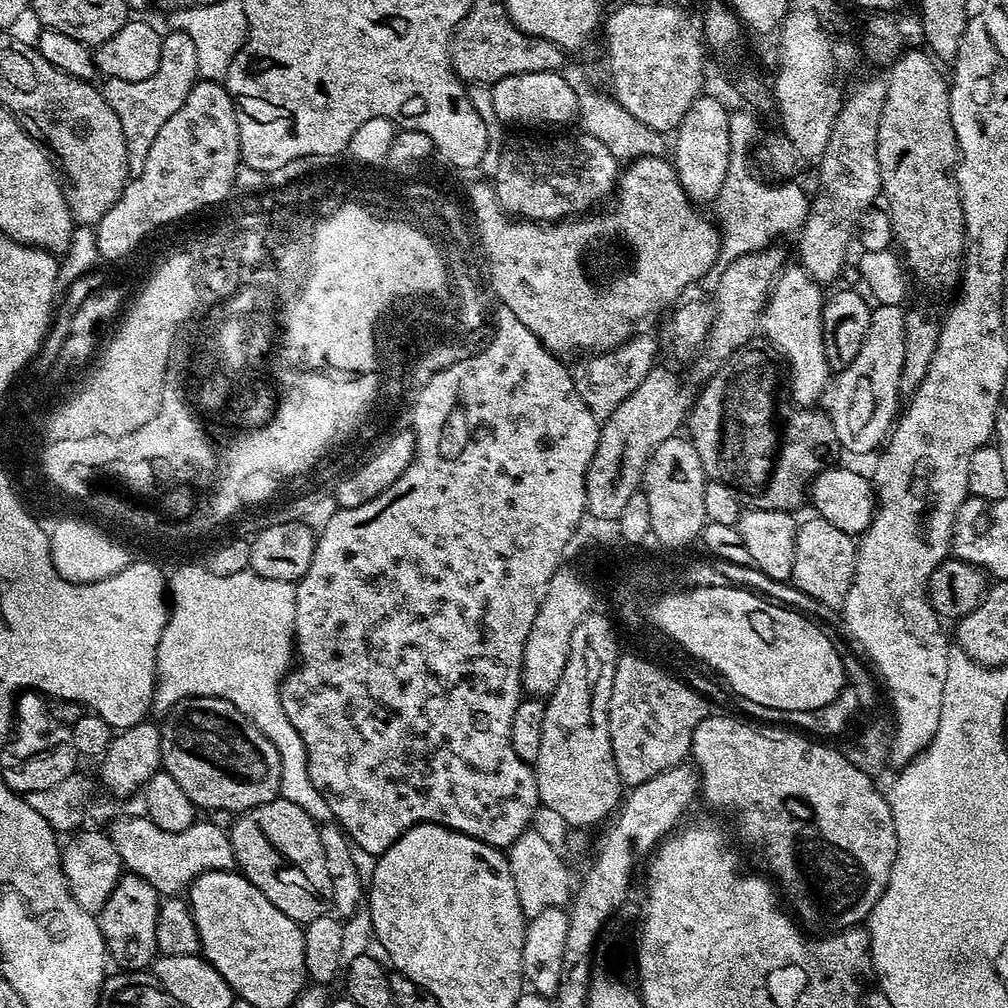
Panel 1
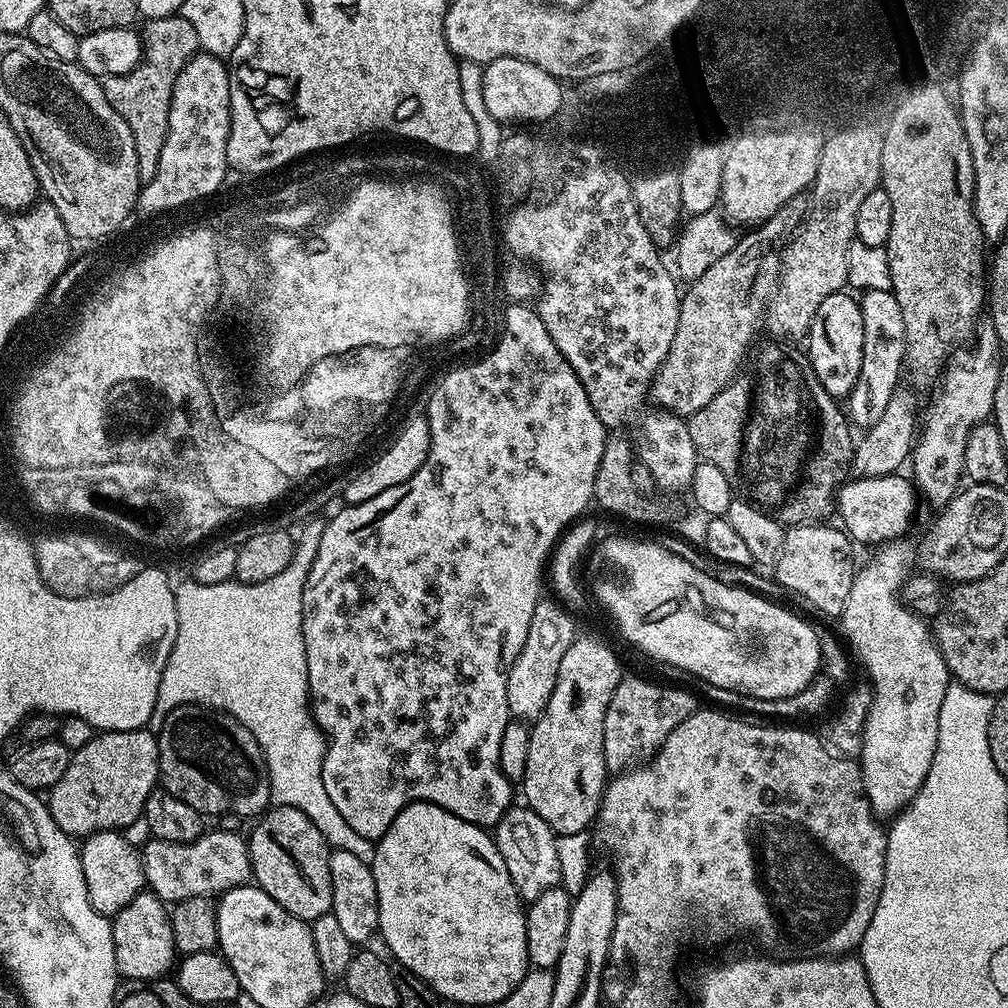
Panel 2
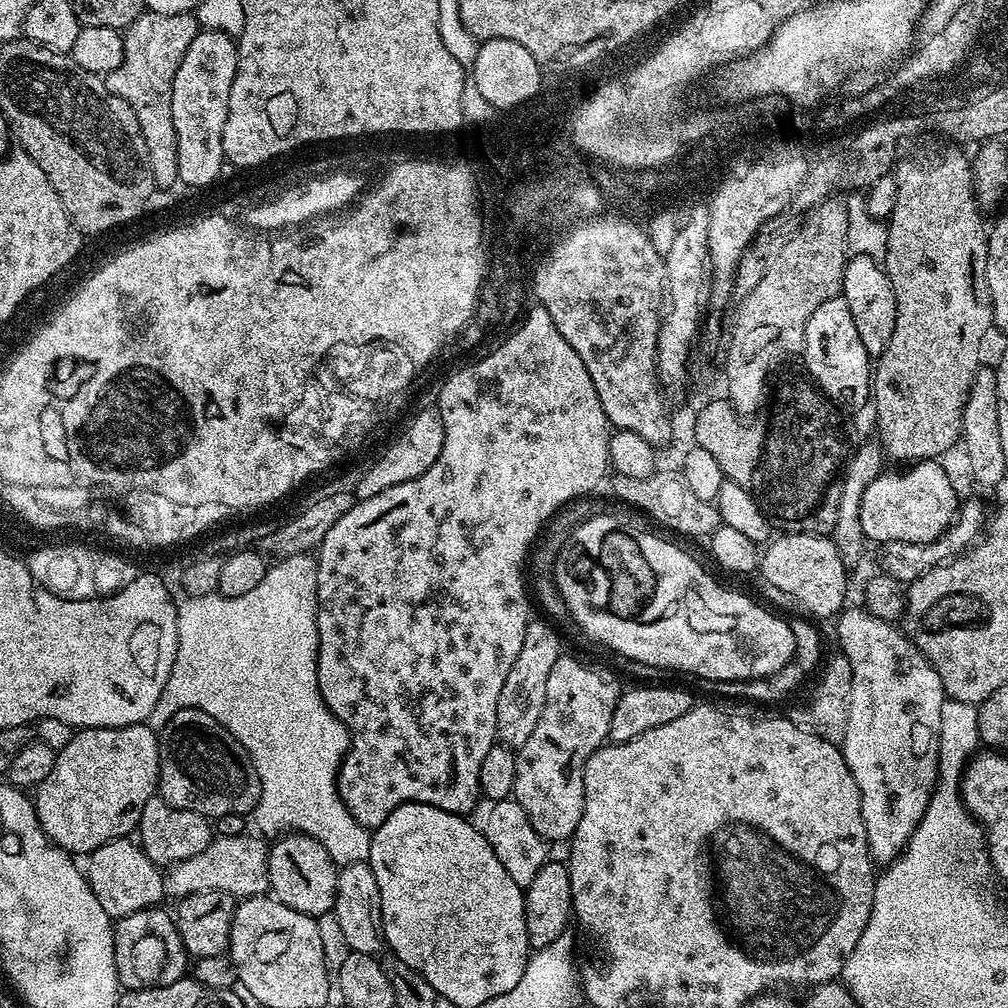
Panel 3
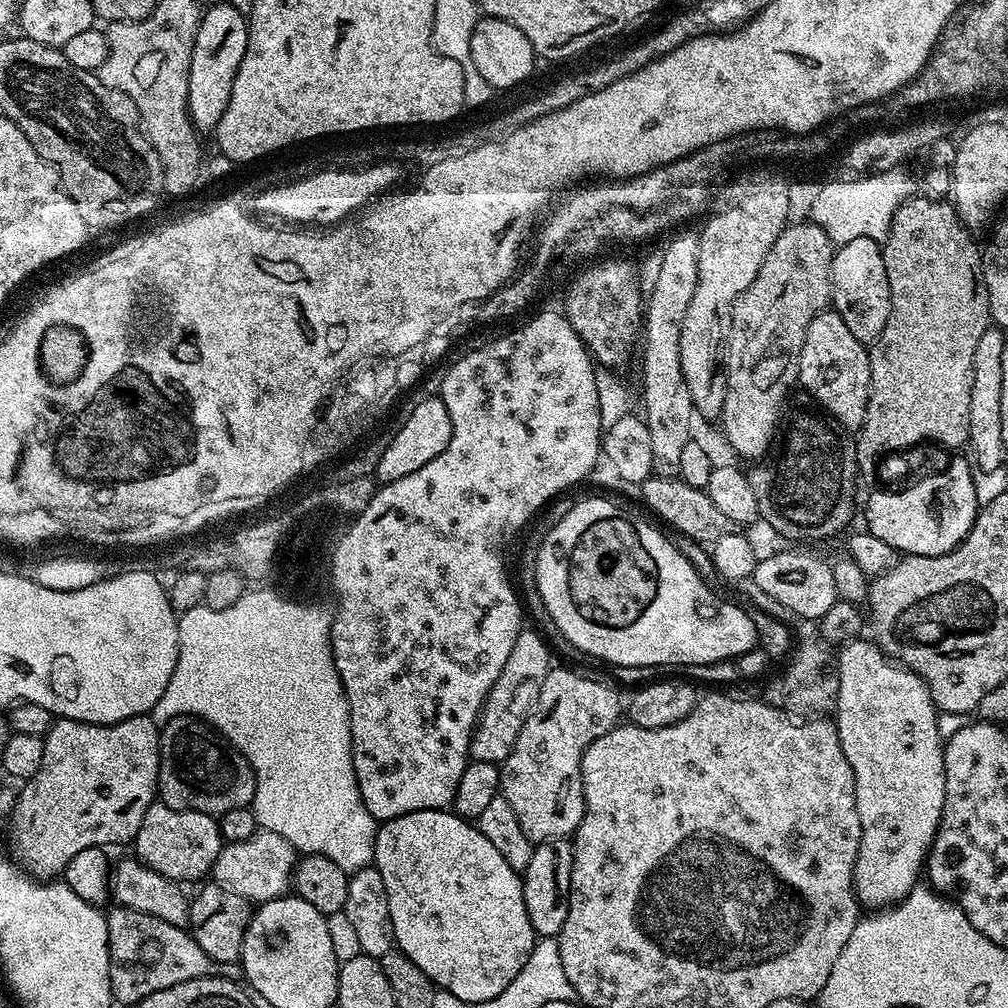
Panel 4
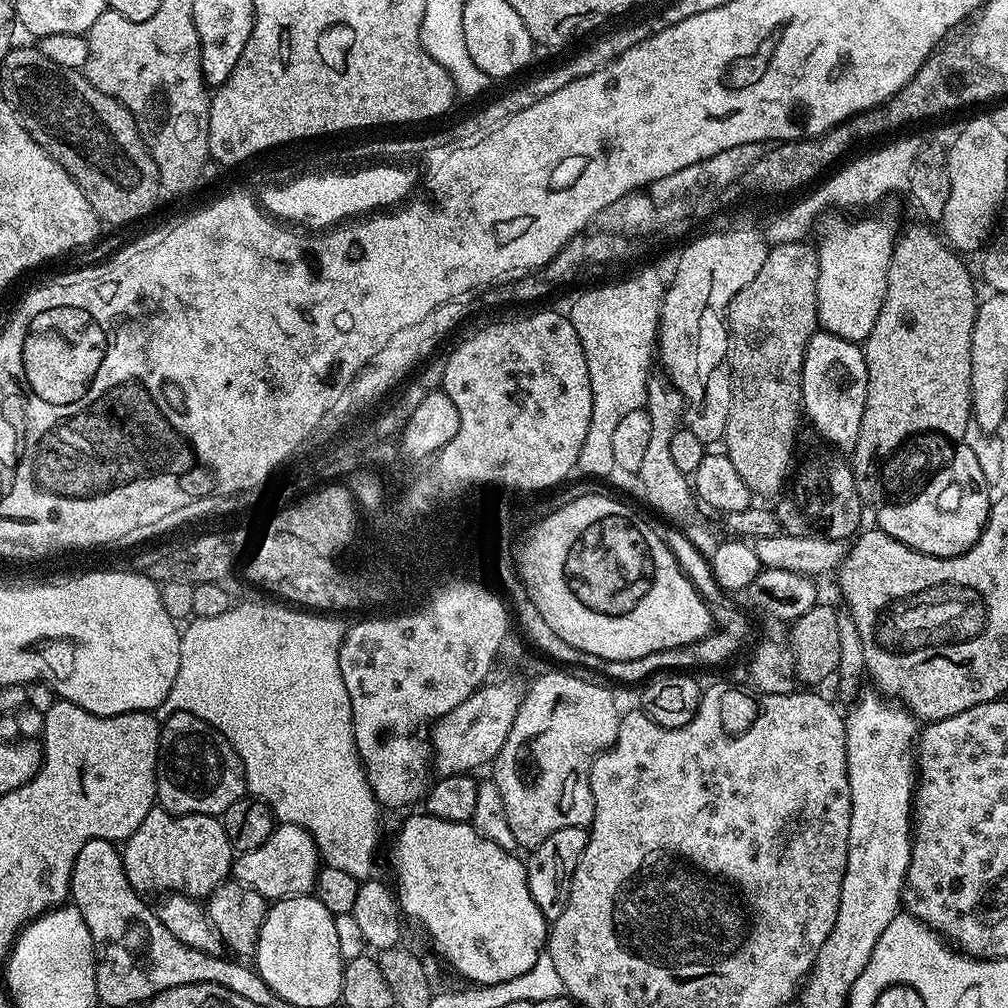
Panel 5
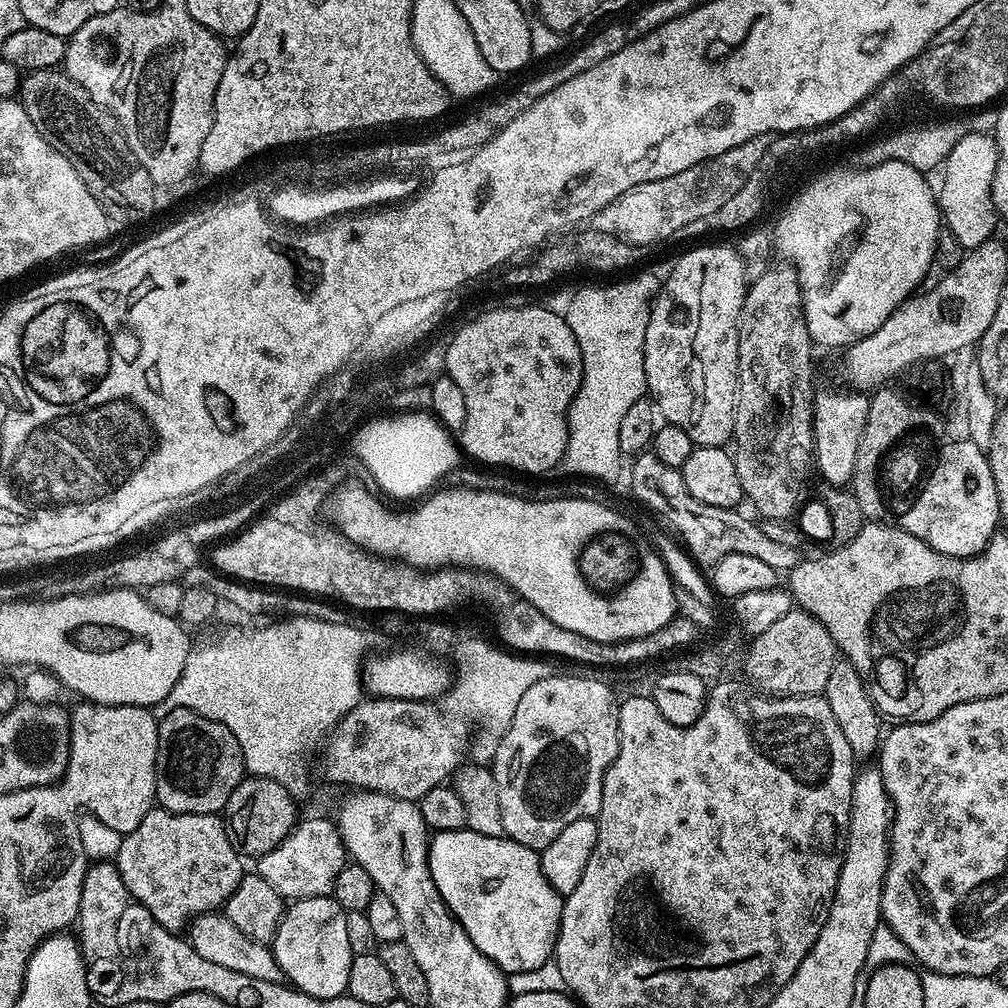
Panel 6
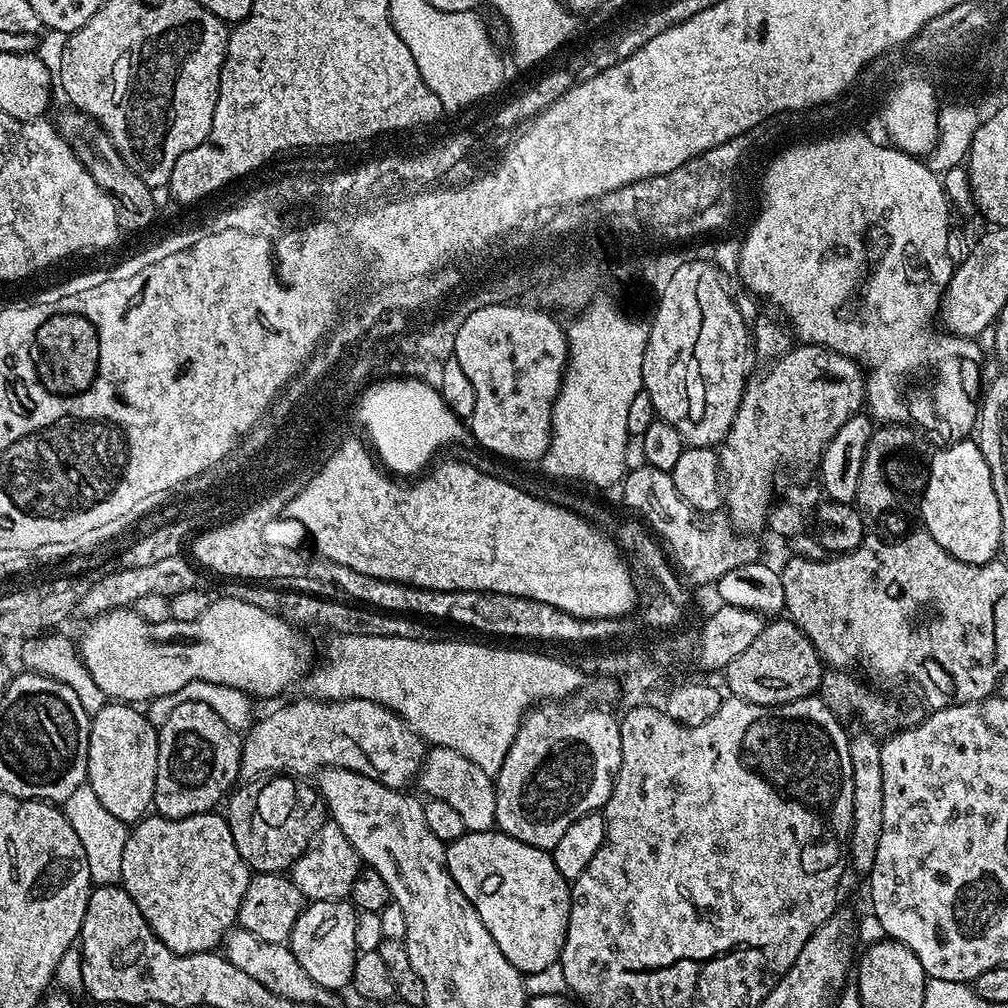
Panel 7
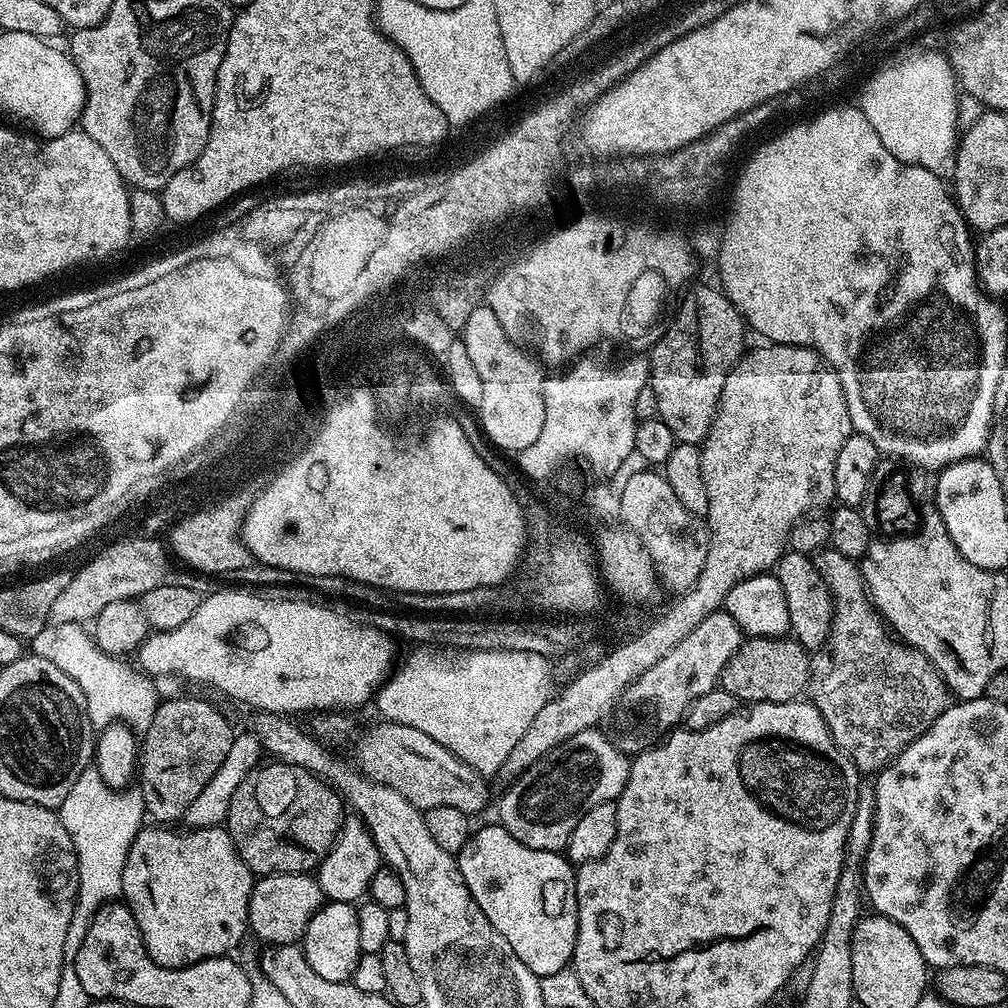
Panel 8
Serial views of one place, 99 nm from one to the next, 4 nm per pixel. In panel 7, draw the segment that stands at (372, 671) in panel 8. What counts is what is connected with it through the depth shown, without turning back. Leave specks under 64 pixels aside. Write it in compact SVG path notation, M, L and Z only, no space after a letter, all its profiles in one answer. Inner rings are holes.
M221 595L219 599L213 599L206 606L206 611L199 618L194 618L194 622L170 619L155 624L144 620L131 607L103 612L100 616L89 619L80 640L78 636L80 658L94 682L98 682L105 697L116 702L140 702L136 700L172 696L195 680L205 680L213 686L225 684L252 698L276 696L287 684L294 683L300 675L303 677L309 671L308 659L312 652L299 627L262 610L262 606L250 606L250 602L242 602L226 595Z

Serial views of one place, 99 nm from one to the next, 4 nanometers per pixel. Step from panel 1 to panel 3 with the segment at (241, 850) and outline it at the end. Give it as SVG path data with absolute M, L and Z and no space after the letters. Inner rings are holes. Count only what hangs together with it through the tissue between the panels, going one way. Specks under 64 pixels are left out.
M284 834L268 849L268 887L271 895L307 916L317 917L335 909L337 871L338 865L330 858L326 846L309 836Z

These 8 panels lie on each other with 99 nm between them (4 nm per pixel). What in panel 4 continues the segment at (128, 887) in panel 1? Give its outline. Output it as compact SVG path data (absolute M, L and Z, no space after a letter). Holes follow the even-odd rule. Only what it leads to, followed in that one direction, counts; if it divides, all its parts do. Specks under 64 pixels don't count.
M116 906L113 909L112 913L110 911L107 913L106 919L108 921L108 953L110 954L110 986L112 987L112 999L117 1005L132 1004L132 1006L136 1006L150 994L158 994L158 990L178 986L178 982L190 982L194 978L213 975L214 965L212 959L208 957L206 950L202 950L202 946L198 946L198 942L193 938L187 927L170 926L170 922L162 922L162 918L154 918L150 914L142 914L138 910L130 910L123 906Z

